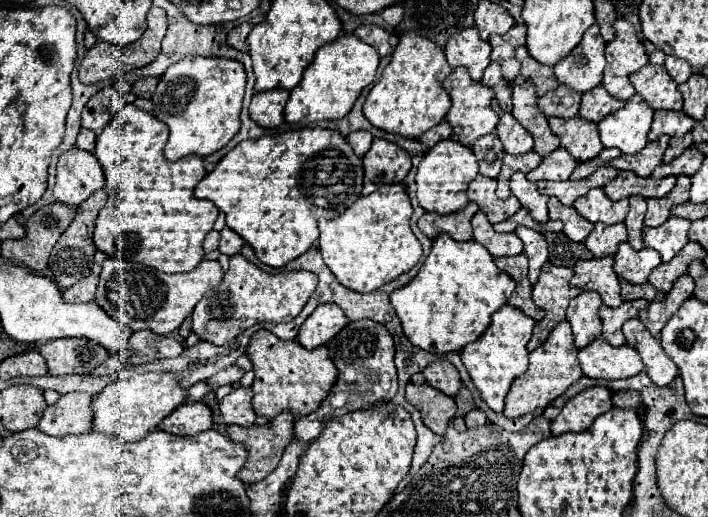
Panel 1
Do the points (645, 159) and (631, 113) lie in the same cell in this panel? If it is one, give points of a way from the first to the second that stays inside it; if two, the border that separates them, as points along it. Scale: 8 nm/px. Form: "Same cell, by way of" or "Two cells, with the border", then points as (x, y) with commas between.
Two cells, with the border (621, 154), (638, 154), (638, 152), (640, 152), (640, 150), (643, 150), (649, 144), (649, 142)

